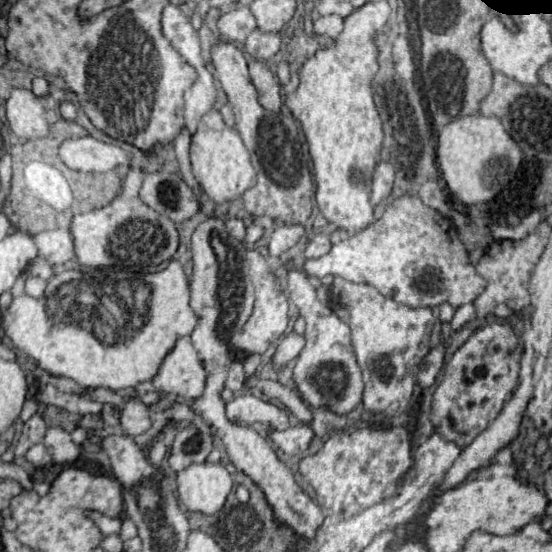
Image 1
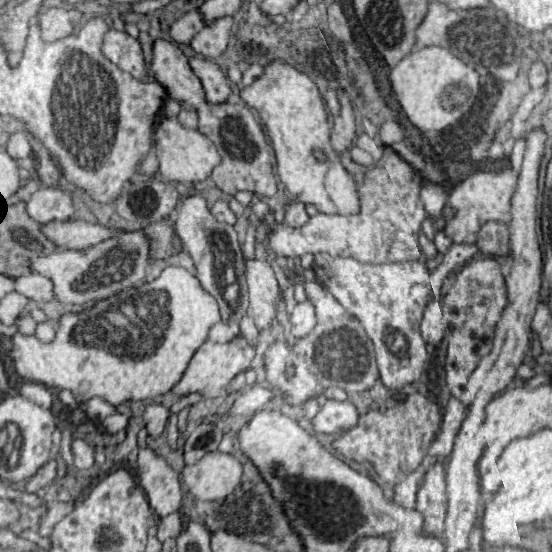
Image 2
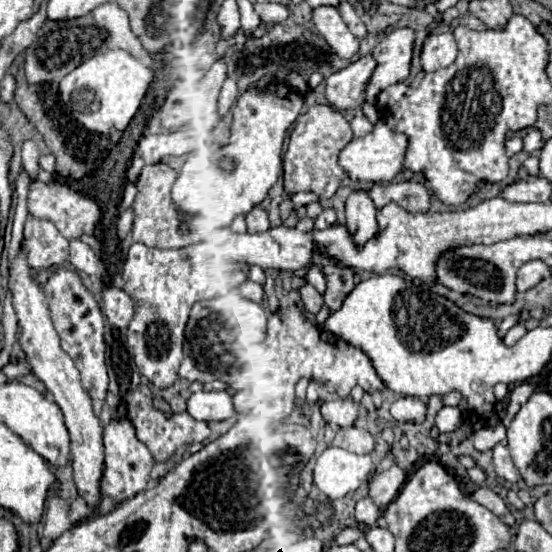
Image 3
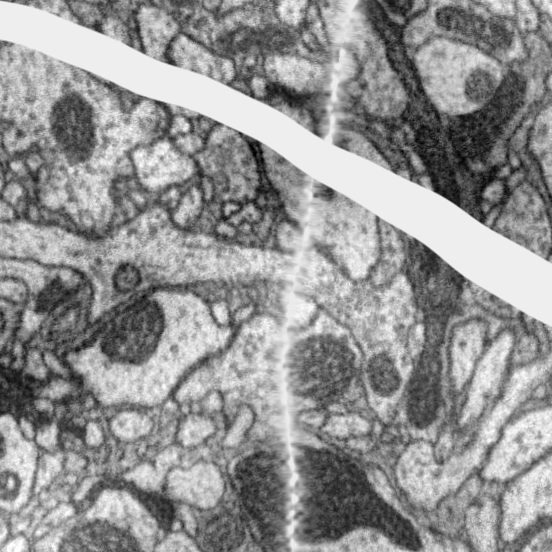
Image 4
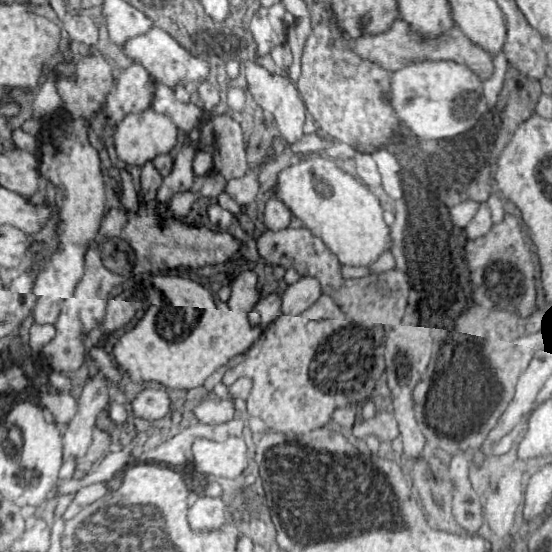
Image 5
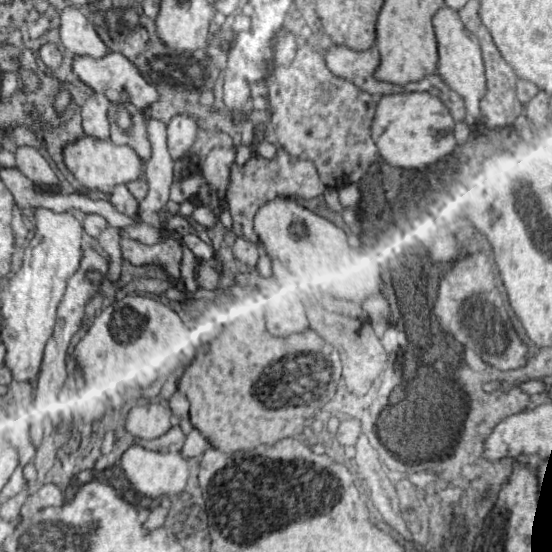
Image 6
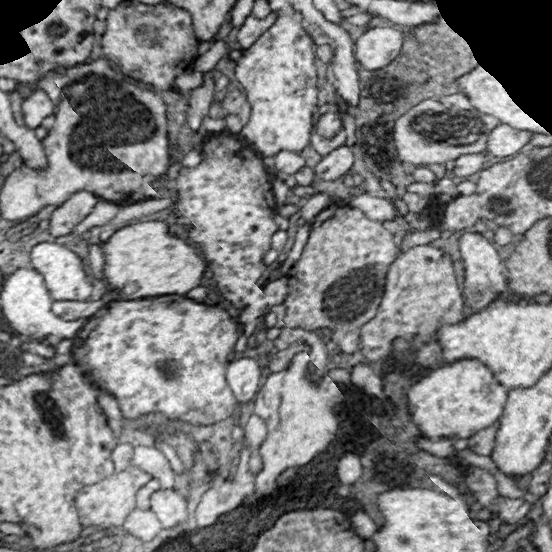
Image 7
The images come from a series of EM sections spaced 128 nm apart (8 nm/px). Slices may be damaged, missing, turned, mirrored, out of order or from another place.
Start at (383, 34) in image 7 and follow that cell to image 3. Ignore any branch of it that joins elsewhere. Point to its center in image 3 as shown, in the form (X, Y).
(393, 56)

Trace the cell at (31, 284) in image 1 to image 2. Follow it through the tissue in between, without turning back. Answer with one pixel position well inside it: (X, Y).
(46, 333)

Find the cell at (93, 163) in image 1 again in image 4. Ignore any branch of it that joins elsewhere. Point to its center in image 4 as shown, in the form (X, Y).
(0, 208)

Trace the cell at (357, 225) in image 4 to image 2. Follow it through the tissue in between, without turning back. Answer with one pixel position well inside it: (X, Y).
(297, 119)

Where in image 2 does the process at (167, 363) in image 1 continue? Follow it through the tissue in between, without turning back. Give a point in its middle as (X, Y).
(212, 368)

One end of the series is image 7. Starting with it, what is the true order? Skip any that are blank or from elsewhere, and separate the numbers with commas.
7, 6, 5, 4, 3, 2, 1

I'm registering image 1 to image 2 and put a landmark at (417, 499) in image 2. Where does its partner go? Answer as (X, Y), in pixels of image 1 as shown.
(369, 538)

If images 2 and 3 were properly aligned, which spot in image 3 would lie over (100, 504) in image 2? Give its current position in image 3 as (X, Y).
(451, 499)

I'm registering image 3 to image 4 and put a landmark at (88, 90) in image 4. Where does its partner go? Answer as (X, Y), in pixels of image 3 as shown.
(456, 74)

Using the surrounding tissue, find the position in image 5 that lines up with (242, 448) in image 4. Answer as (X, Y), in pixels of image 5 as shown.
(270, 429)

